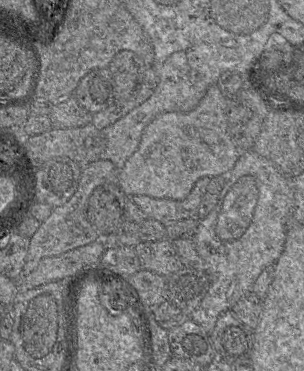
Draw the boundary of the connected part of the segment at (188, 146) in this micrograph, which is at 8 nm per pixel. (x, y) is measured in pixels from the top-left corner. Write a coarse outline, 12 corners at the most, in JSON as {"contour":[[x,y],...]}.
{"contour":[[210,86],[144,129],[118,172],[130,198],[183,200],[241,151]]}

